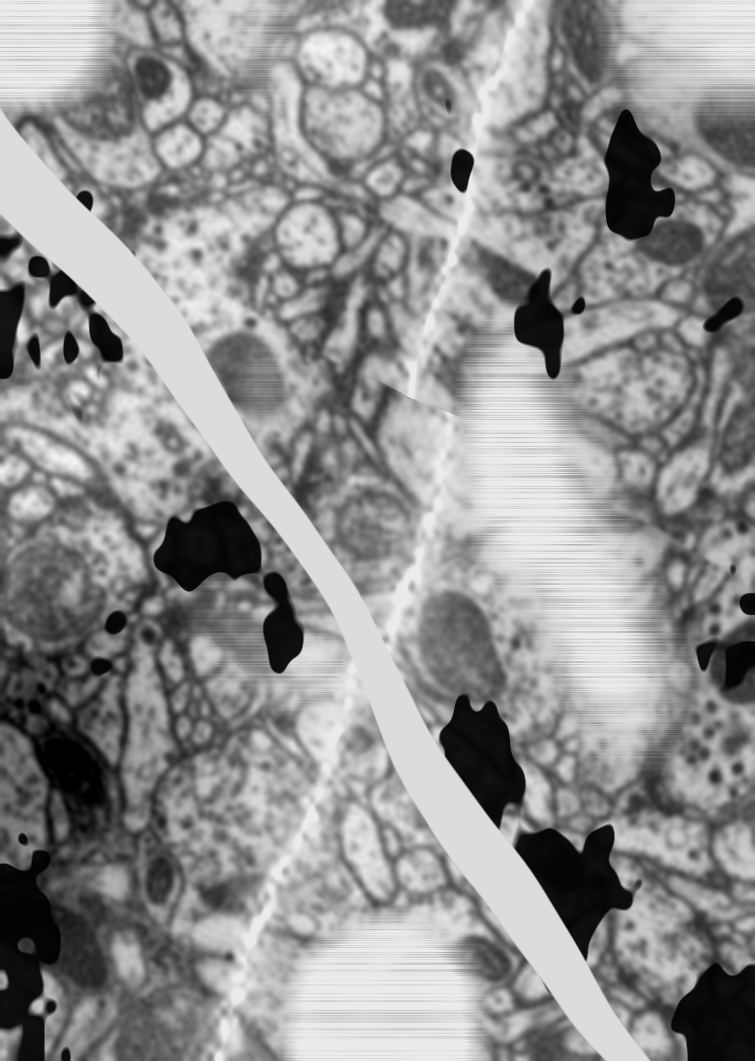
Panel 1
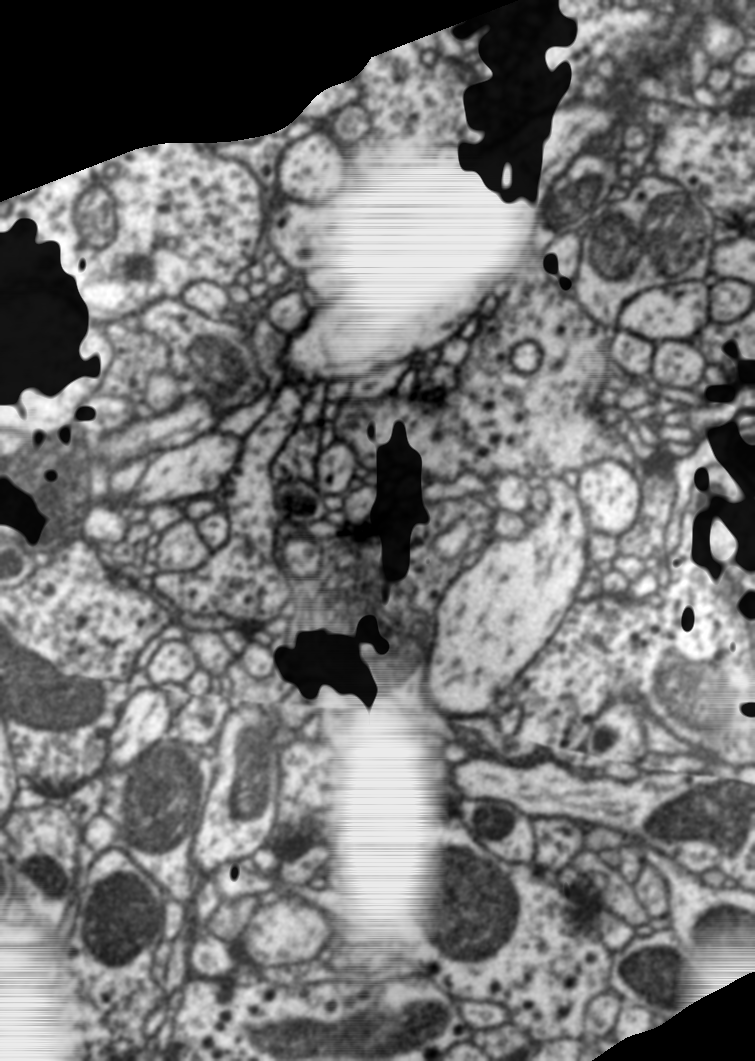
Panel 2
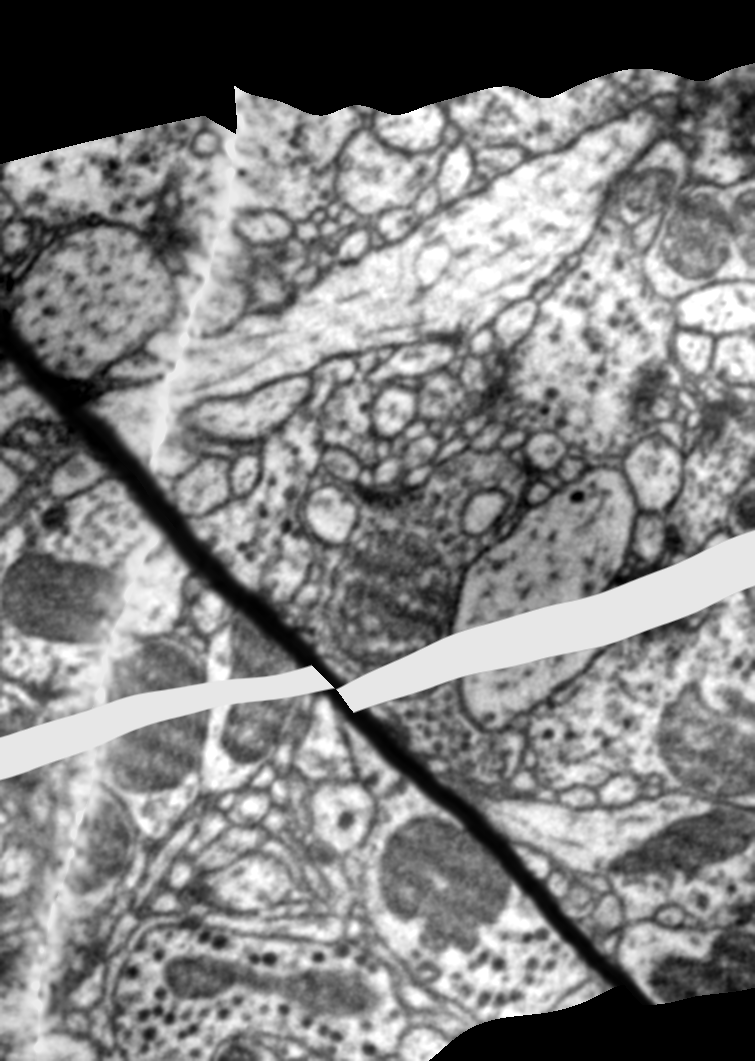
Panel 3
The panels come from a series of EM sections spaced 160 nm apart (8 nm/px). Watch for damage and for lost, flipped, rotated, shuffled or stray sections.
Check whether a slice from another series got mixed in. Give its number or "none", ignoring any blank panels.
none

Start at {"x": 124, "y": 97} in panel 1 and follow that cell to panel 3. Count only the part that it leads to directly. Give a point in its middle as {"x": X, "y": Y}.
{"x": 739, "y": 232}

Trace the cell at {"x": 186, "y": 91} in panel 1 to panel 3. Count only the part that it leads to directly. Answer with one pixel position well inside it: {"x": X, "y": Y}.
{"x": 725, "y": 308}

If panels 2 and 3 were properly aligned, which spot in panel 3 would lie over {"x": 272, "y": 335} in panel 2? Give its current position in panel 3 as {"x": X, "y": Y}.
{"x": 336, "y": 290}

